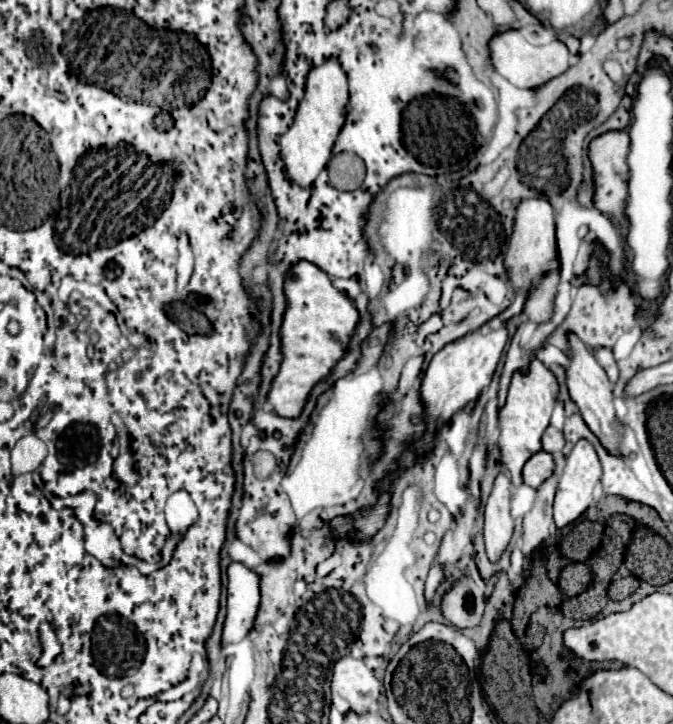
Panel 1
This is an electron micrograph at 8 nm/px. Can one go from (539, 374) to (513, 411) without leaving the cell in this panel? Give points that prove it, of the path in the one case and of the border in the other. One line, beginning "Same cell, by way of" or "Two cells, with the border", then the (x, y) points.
Same cell, by way of (526, 393)

